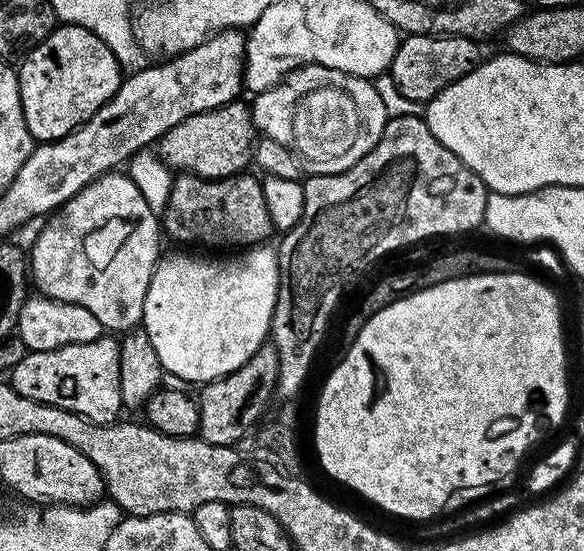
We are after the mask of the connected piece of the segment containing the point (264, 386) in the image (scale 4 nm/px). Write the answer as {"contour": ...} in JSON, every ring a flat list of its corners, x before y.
{"contour":[[273,342,260,345,256,354,236,370,215,380,207,380,197,393,200,410,198,436,210,444,237,445,241,436,247,435,263,419,270,399,275,399,280,374,280,354]]}

